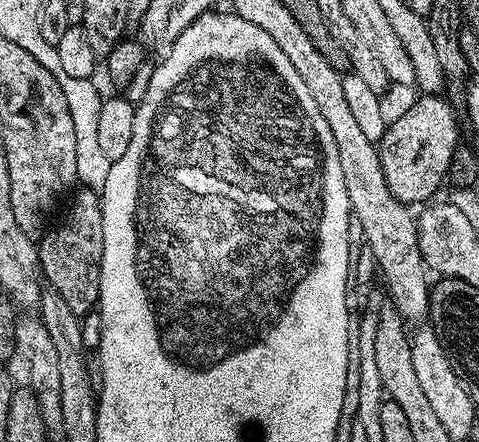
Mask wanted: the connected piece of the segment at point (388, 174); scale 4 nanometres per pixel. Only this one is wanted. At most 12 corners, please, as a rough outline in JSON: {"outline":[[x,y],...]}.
{"outline":[[422,96],[377,143],[396,200],[429,203],[460,146],[442,96]]}

